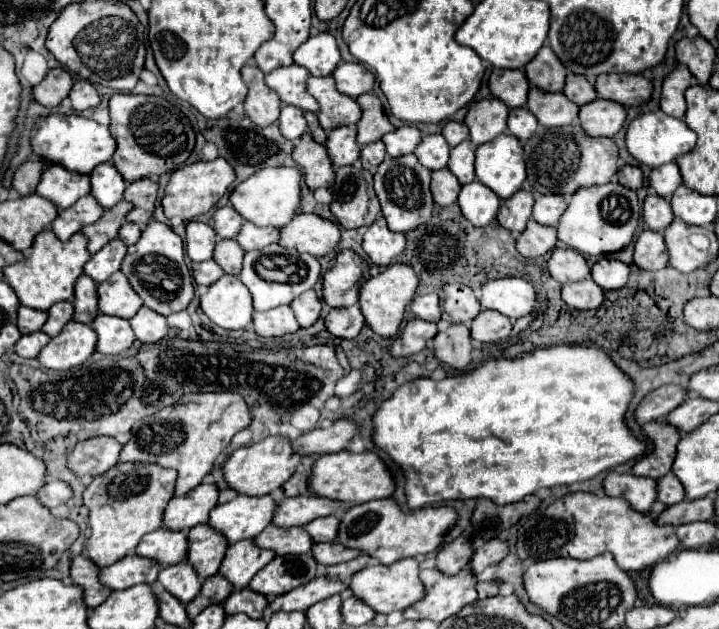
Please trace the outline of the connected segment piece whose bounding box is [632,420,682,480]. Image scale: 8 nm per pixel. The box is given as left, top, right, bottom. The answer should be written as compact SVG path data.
M654 420L642 426L644 434L654 442L654 448L648 456L644 456L640 462L634 464L634 474L636 476L648 476L648 478L662 478L672 470L676 446L682 438L676 426L670 426L664 420Z

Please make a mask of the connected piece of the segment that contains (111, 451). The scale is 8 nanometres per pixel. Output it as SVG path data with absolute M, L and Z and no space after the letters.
M94 436L90 440L80 442L70 454L68 454L68 464L70 468L78 474L104 474L108 472L120 456L122 444L112 438L112 436Z

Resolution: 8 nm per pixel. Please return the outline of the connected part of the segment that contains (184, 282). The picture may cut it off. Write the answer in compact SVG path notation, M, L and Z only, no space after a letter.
M156 220L148 222L148 226L142 230L142 238L128 248L120 272L126 274L130 286L142 298L144 306L162 316L184 310L194 296L192 274L184 260L184 242L170 226Z

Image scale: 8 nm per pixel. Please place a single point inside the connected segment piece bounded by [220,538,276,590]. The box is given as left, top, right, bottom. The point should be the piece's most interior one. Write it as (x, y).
(243, 560)

